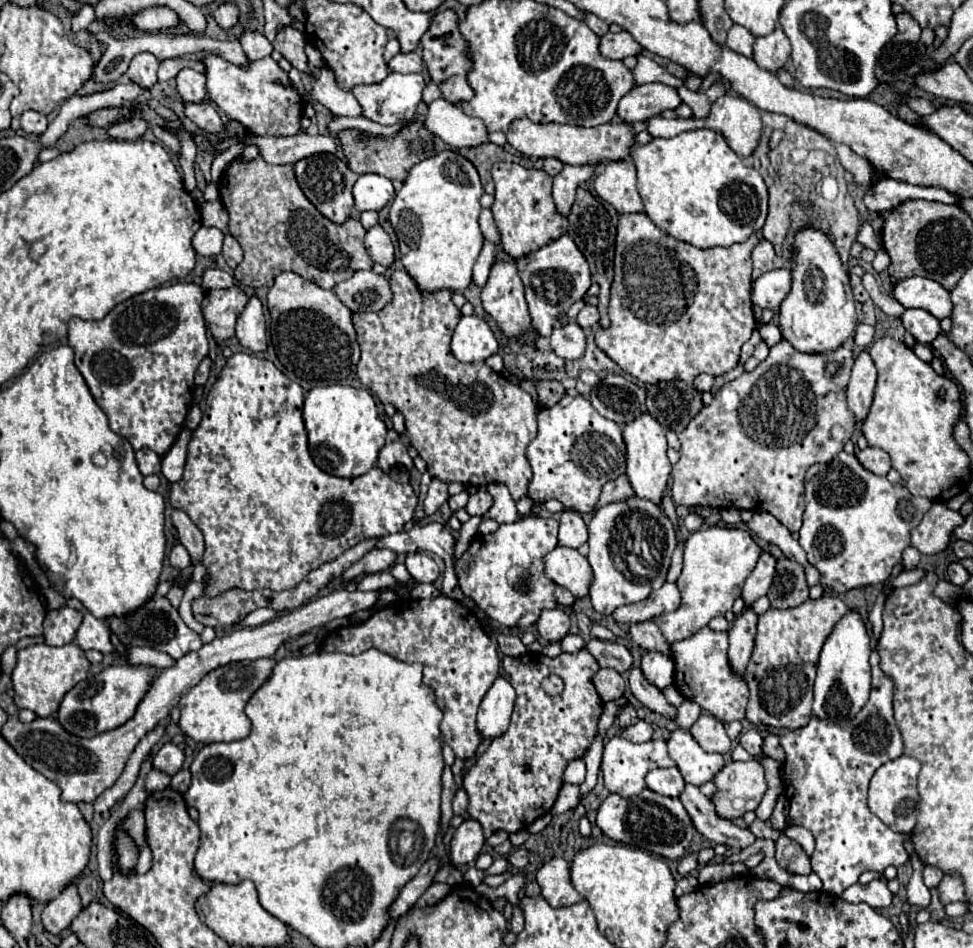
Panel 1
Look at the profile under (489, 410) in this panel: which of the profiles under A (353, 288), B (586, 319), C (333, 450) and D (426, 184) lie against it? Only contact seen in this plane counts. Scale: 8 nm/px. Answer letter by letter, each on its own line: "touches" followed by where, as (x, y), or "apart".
A: touches (383, 306)
B: apart
C: touches (369, 391)
D: touches (423, 292)

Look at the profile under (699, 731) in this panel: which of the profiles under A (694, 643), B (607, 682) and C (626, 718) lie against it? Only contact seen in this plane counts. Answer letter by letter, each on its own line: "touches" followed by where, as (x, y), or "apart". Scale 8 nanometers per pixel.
A: touches (714, 716)
B: apart
C: apart

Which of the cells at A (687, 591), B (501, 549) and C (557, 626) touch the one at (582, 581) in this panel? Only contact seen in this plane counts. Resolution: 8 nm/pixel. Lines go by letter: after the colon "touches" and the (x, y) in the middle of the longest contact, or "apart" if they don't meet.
A: apart
B: touches (544, 569)
C: apart

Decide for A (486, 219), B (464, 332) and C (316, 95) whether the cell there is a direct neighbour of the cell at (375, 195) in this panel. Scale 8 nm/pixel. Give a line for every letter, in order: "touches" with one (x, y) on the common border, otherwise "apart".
A: apart
B: apart
C: apart

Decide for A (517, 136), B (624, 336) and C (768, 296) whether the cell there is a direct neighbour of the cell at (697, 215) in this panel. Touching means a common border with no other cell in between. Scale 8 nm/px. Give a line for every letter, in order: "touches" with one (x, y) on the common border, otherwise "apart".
A: touches (630, 149)
B: touches (690, 243)
C: apart

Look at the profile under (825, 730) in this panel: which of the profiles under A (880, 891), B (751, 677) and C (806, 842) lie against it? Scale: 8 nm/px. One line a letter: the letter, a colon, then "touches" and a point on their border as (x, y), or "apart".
A: touches (847, 888)
B: touches (802, 725)
C: touches (809, 831)

